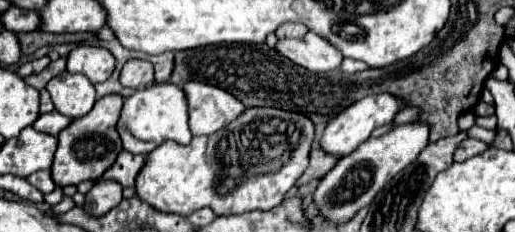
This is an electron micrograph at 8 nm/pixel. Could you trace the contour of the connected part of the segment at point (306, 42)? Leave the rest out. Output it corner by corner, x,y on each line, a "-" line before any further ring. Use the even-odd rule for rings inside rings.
308,31
302,39
280,39
276,49
290,61
314,73
334,71
344,61
344,55
334,45
312,31

